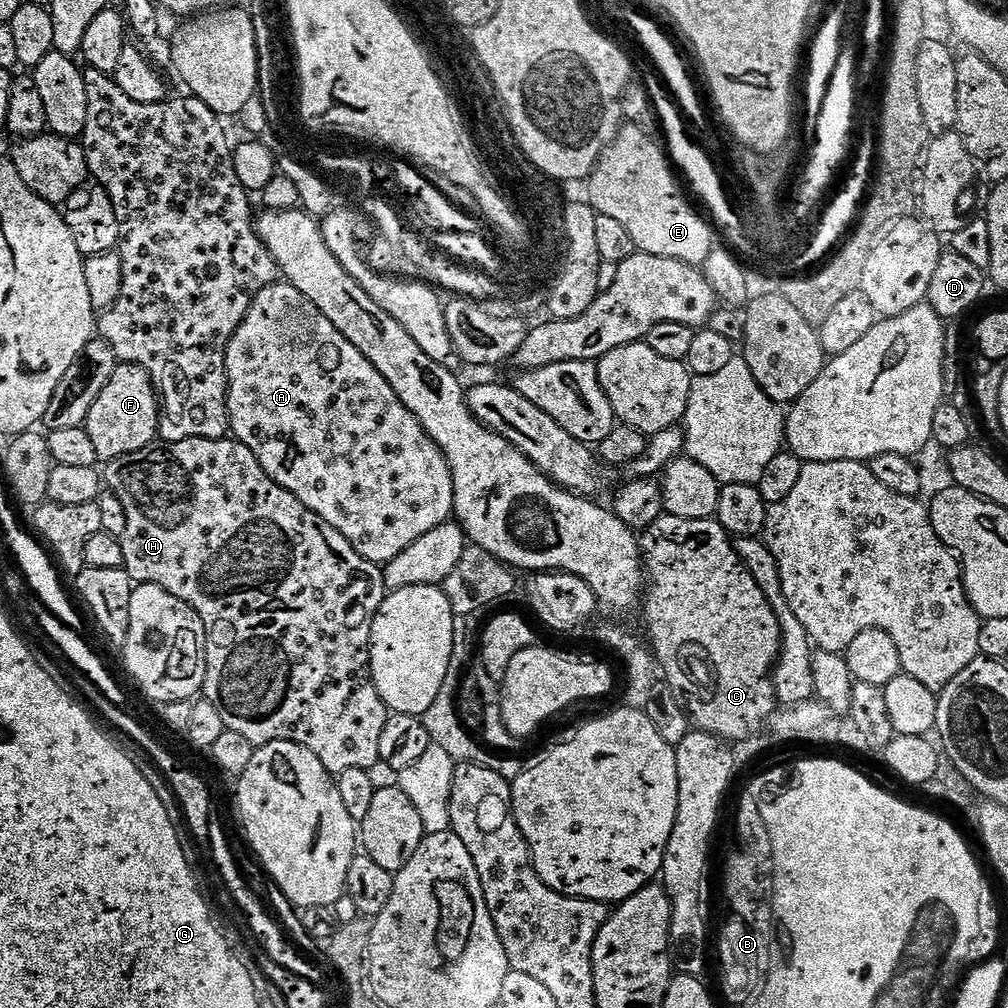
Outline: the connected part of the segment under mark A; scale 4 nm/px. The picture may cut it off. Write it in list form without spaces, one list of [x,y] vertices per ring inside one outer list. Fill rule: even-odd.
[[[277,282],[266,286],[254,298],[242,326],[230,338],[230,346],[226,350],[226,370],[228,371],[228,423],[230,432],[235,439],[246,445],[258,458],[262,470],[270,479],[280,484],[289,492],[294,494],[309,508],[315,516],[320,516],[330,526],[334,526],[342,533],[362,558],[378,565],[389,564],[406,546],[414,546],[422,534],[430,534],[438,526],[449,523],[454,516],[454,478],[452,470],[448,465],[448,459],[444,452],[436,445],[434,438],[426,434],[426,430],[418,422],[418,418],[410,410],[406,410],[404,403],[394,394],[390,382],[382,378],[382,374],[355,348],[344,335],[341,334],[293,284]]]

